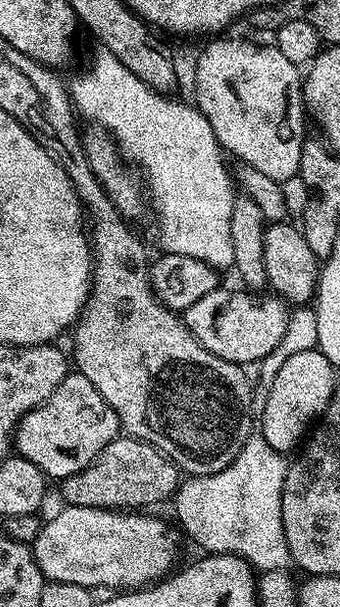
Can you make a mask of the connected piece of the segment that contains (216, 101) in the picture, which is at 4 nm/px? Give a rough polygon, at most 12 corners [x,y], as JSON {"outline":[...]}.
{"outline":[[212,40],[194,105],[221,151],[283,184],[306,137],[301,71]]}

